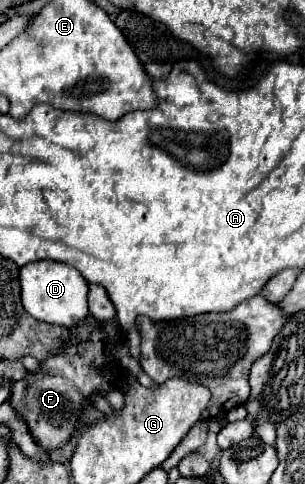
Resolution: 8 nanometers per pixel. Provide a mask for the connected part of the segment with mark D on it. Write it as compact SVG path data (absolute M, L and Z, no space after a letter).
M34 261L20 269L20 287L22 287L22 305L38 321L74 327L88 315L88 283L86 279L70 265L54 261Z

